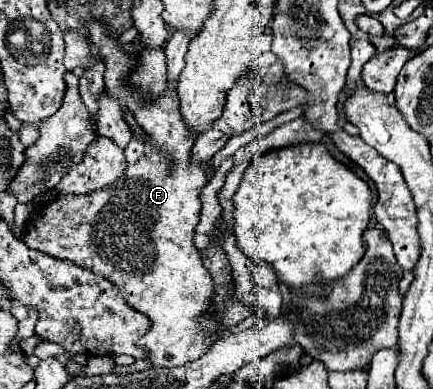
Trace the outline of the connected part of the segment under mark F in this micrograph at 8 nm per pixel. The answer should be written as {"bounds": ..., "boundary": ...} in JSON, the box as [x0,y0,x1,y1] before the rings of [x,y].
{"bounds":[24,22,216,368],"boundary":[[[92,22],[88,26],[92,42],[98,46],[100,54],[104,56],[106,64],[106,92],[110,92],[116,100],[126,100],[130,104],[130,110],[134,112],[136,122],[146,132],[146,140],[132,138],[128,148],[124,150],[128,168],[124,176],[114,182],[112,188],[106,190],[94,190],[86,196],[72,196],[64,194],[58,196],[54,202],[40,208],[26,226],[24,242],[48,256],[68,260],[76,266],[88,268],[94,274],[110,280],[122,298],[138,312],[148,316],[150,330],[138,340],[138,348],[146,350],[146,360],[152,368],[170,368],[170,366],[182,366],[186,362],[192,362],[208,352],[208,348],[216,342],[216,338],[206,336],[202,328],[198,326],[198,316],[204,314],[214,298],[214,284],[210,272],[202,264],[200,250],[192,244],[194,226],[200,220],[200,192],[208,184],[206,170],[210,164],[192,164],[190,150],[192,150],[192,136],[188,132],[188,126],[184,124],[180,116],[180,102],[176,92],[166,88],[166,94],[158,100],[140,100],[140,94],[126,86],[124,74],[132,70],[134,56],[120,50],[116,46],[116,38],[110,38],[108,32],[102,28],[100,22]]]}

